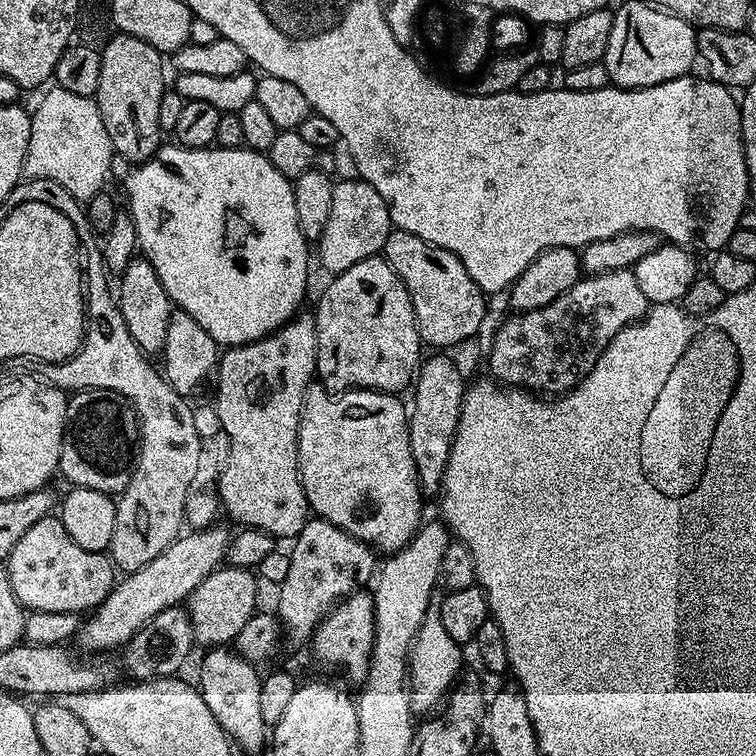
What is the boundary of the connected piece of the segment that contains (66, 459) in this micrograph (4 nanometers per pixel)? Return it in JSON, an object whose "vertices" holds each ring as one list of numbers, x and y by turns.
{"vertices":[[90,388,69,399,58,469,59,475,69,480,69,485,115,497,124,492,130,482,137,451,138,415,125,396]]}

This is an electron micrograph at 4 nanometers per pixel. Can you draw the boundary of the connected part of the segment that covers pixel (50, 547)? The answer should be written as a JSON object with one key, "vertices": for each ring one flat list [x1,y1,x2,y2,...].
{"vertices":[[56,514,42,518,42,522,34,522,34,526,30,526,30,530,26,530,22,538,18,538,18,546,14,546,12,553,6,557,6,567,10,586,21,608,28,612,54,610,55,612,91,613,112,593,118,580,118,572,111,559,104,552,82,550,82,546,78,546,78,542,74,542,74,538,66,534,66,526,62,526,59,515]]}

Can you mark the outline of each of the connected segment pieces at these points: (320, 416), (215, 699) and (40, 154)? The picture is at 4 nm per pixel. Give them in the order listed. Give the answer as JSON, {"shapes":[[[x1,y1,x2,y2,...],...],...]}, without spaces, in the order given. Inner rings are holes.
{"shapes":[[[314,382,306,390,304,395,304,409,300,415,300,437,296,447,298,457,298,467,300,469,300,481,304,487,304,493,308,499,308,507,319,519,330,522,338,526,342,531,349,532,354,538,358,538,369,548,380,554,391,554,402,550,416,536,416,531,420,529,422,517,420,517,420,500,422,493,418,474,414,466,414,454,410,454,410,412,400,401,399,395,391,392,374,392,371,390,349,390,347,392,337,392,335,394,328,391,323,384]],[[212,646,207,649,200,664,198,689,202,700,214,714,214,719,237,749,249,748,252,752,265,751,270,736,269,725,262,722,260,681,257,665,239,656,228,646]],[[49,87,40,100,36,112,31,113,30,146,24,159,24,176,50,178,74,194,81,202,89,202,104,188,108,171,112,168,114,153,110,134,102,126,102,114,95,99,82,94,70,94,70,90]]]}

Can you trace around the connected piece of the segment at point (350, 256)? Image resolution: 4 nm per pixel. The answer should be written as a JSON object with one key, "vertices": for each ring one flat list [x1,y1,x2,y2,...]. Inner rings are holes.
{"vertices":[[359,178,334,183,334,198,330,201,330,218,318,241,320,264,328,274,350,270,358,262,383,253,386,238,394,229,386,202,374,186]]}

